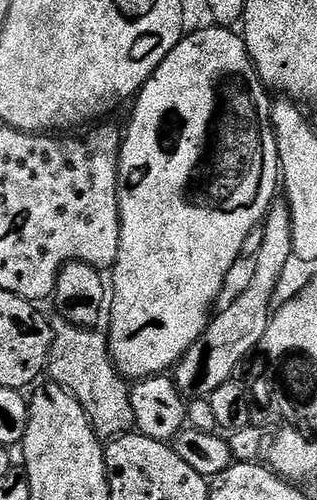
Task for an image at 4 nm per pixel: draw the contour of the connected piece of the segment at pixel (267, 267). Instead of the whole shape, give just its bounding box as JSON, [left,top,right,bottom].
[172,200,294,399]

